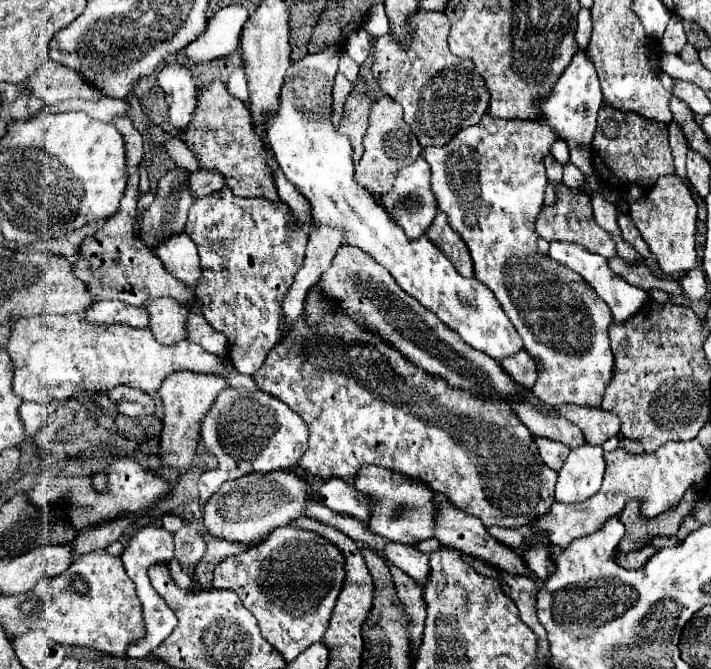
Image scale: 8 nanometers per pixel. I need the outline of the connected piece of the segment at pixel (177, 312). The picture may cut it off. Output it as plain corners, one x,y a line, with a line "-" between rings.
151,298
145,304
145,310
151,316
149,328
161,344
177,344
187,338
185,334
185,318
187,312
173,302
173,298

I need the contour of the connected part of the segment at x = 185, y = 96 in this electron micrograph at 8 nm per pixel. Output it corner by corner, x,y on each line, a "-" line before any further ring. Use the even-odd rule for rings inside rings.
169,64
159,72
159,86
167,94
169,104
169,134
181,138
189,126
193,112
197,108
199,88
191,78
189,68
181,64

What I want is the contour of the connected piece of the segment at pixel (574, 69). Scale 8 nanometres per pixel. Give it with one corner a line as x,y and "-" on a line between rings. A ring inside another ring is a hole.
579,50
573,56
573,62
565,68
561,78
555,82
553,90
545,98
537,100
537,108
541,112
539,120
549,124
549,128
557,134
557,138
561,138
569,146
571,164
575,164
587,176
593,174
591,142
593,142
597,112
601,108
601,86
593,64
585,56
585,50

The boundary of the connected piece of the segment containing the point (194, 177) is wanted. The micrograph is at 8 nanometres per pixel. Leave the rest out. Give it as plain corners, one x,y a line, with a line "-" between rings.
197,170
191,174
191,192
195,198
209,196
225,186
225,178
221,178
219,170

